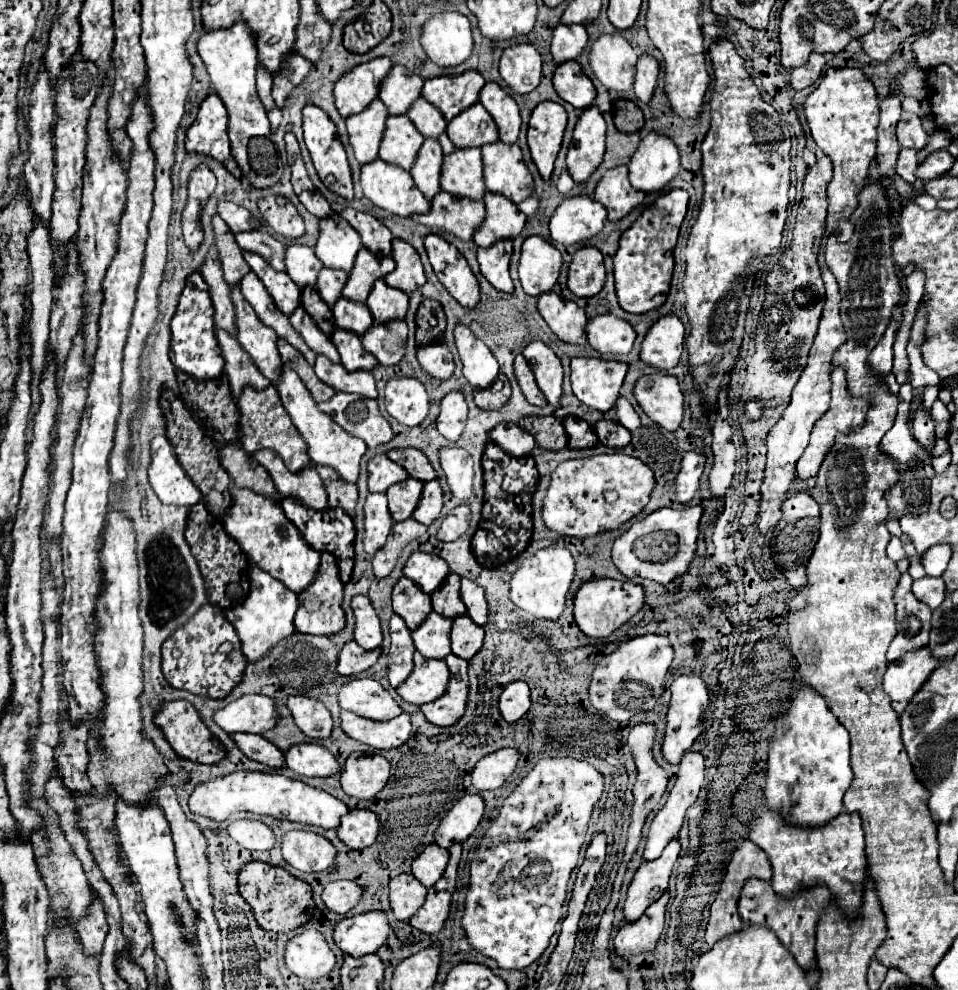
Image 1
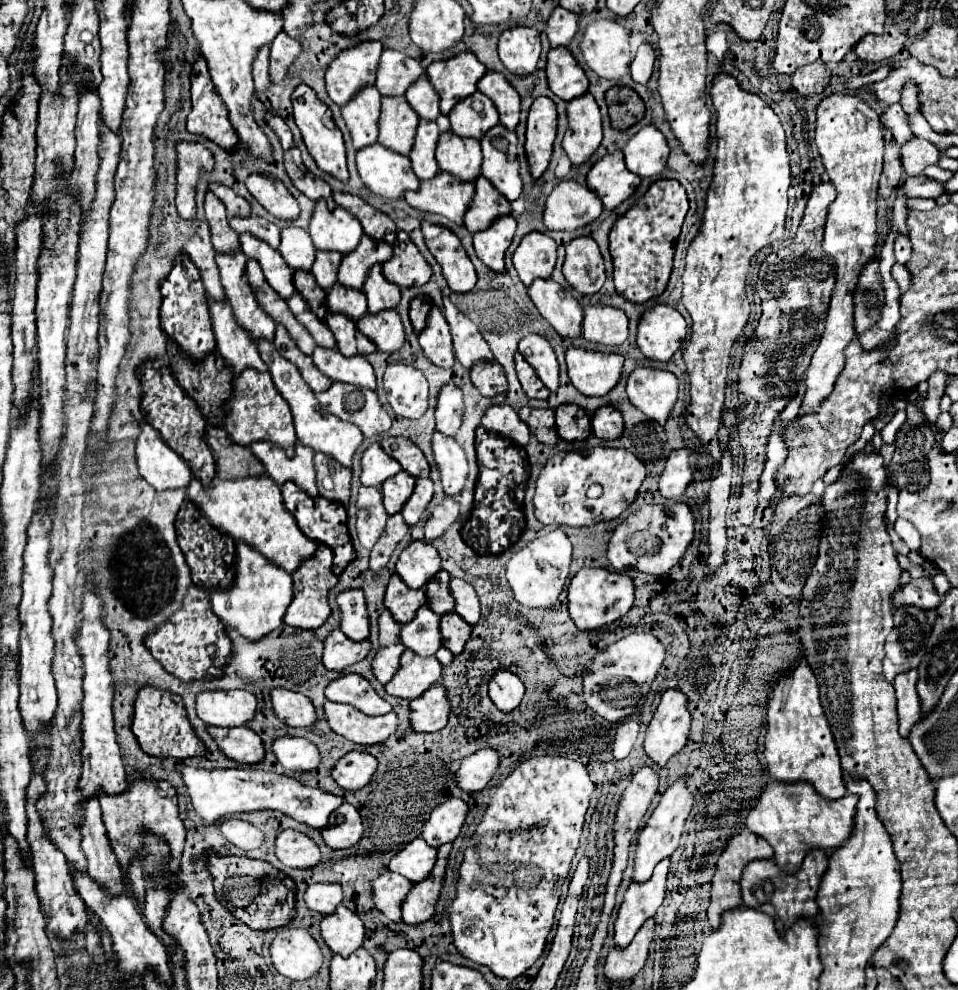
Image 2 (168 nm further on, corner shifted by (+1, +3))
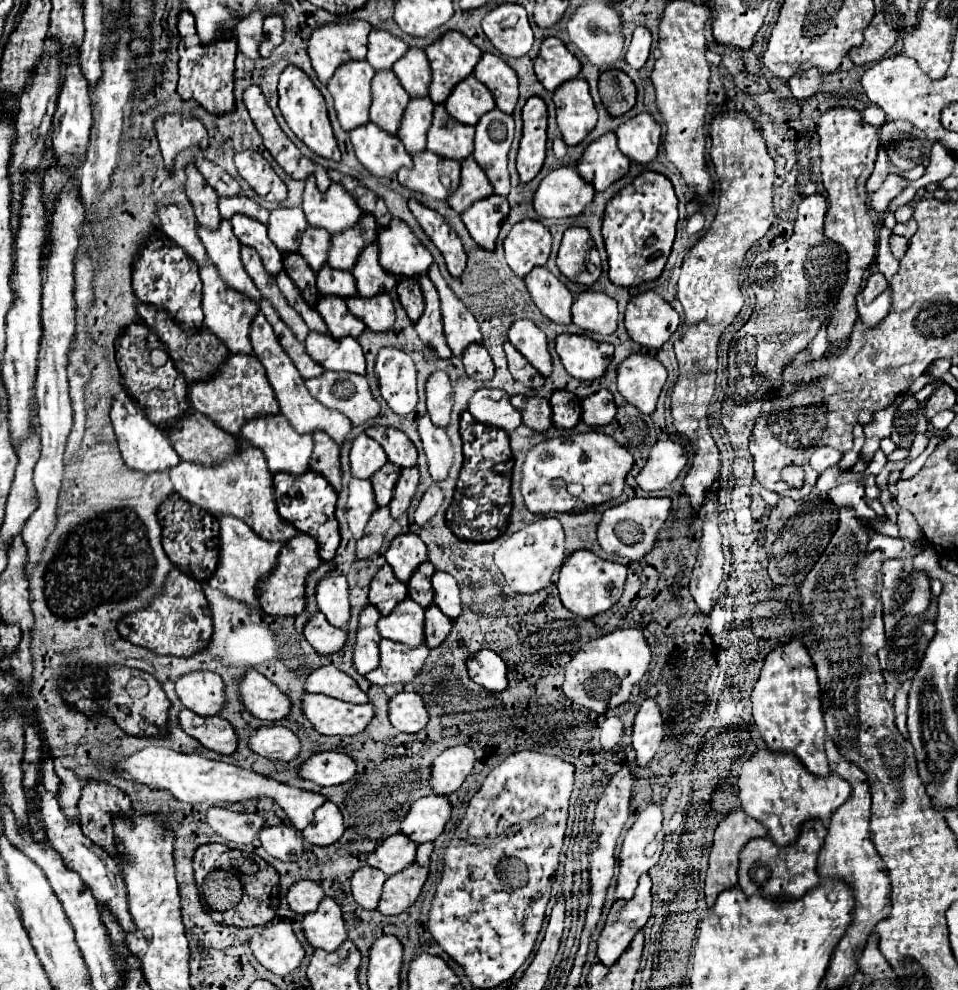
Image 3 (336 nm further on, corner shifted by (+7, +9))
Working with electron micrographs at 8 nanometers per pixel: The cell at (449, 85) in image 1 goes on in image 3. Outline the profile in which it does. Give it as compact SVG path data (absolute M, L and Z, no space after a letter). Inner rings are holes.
M447 31L425 51L433 71L433 79L429 83L429 97L433 103L445 103L453 87L473 73L481 57L481 49L461 31Z

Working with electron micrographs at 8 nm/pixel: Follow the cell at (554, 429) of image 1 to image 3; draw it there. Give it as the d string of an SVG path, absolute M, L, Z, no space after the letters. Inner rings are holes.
M527 397L525 407L521 409L523 425L535 431L547 431L551 427L551 405L543 397Z

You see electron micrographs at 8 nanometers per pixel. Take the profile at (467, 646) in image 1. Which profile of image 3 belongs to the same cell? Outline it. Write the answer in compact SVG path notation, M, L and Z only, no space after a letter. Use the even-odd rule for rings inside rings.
M429 605L425 609L425 645L429 649L439 647L441 641L449 635L453 627L453 621L445 617L435 605Z

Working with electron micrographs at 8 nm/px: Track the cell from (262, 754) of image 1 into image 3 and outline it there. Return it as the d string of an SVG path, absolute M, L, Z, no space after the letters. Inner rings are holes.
M181 709L179 725L189 737L197 739L203 747L207 747L215 753L229 755L237 749L237 735L235 735L231 723L219 715L201 717L189 709Z

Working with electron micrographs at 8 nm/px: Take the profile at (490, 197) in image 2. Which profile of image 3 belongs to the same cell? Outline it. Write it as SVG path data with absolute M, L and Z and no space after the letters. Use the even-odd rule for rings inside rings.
M467 157L461 161L461 183L459 187L447 197L447 203L457 211L463 213L467 207L471 207L475 201L485 199L493 193L493 187L483 173L483 169L477 165L473 157Z

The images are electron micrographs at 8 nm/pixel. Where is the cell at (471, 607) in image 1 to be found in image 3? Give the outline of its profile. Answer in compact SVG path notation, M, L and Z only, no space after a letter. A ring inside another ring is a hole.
M435 571L431 577L433 585L433 605L437 605L449 619L457 619L461 611L461 599L459 599L459 587L457 581L443 571Z

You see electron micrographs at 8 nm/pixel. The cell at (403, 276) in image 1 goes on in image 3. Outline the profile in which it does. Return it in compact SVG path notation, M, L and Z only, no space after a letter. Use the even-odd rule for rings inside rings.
M393 219L387 227L377 229L379 263L391 275L423 275L433 263L431 253L415 237L409 225L401 219Z

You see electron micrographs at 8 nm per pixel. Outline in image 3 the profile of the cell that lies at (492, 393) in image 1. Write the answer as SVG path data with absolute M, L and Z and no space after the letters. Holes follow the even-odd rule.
M471 343L463 353L463 365L471 379L475 381L489 381L493 377L495 365L491 361L491 355L487 349L479 343Z

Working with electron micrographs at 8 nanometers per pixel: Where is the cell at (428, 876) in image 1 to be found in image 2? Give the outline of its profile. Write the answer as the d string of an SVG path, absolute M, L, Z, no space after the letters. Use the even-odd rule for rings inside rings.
M419 837L419 839L413 839L399 855L395 855L387 867L393 873L399 873L409 881L419 883L431 873L431 869L435 867L435 861L437 861L437 849L427 845Z

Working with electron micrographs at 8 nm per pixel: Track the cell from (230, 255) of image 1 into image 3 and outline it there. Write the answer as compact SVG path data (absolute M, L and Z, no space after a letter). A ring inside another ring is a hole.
M193 163L185 165L185 173L185 193L193 205L197 223L205 229L217 229L221 221L217 209L217 193L213 191L213 187L209 187L209 183L203 179L203 175L197 171Z

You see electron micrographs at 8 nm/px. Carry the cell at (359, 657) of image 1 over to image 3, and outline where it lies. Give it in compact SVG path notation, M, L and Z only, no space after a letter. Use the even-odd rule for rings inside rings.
M319 611L305 623L303 635L311 643L311 647L321 655L331 655L333 651L339 651L347 639L347 631L329 625L325 615Z

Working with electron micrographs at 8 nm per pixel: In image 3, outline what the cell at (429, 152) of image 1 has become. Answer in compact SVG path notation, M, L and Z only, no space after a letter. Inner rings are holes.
M429 95L419 97L419 99L411 99L409 105L405 107L401 125L397 129L397 137L403 141L409 155L425 151L427 129L431 123L433 107L435 107L435 103L431 101Z

